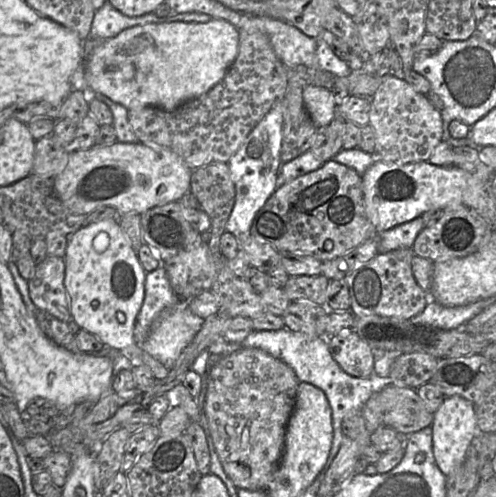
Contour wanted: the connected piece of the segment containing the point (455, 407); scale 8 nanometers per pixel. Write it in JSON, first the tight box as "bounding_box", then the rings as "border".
{"bounding_box":[431,395,478,476],"border":[[[458,395],[445,397],[433,415],[431,428],[435,462],[441,472],[449,476],[462,464],[473,438],[478,433],[475,404]]]}

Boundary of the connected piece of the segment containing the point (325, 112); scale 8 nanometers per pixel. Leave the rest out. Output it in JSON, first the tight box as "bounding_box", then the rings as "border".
{"bounding_box":[303,84,338,128],"border":[[[308,84],[304,87],[303,101],[317,128],[328,127],[332,120],[338,116],[338,107],[328,88]]]}

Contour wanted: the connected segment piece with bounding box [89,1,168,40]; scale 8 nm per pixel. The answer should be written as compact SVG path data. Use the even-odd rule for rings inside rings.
M109 1L95 11L89 37L93 40L107 40L122 31L146 24L168 23L167 17L158 17L154 13L129 17L118 11Z

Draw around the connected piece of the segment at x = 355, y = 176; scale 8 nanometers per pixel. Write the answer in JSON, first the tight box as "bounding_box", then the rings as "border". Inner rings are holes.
{"bounding_box":[249,159,377,262],"border":[[[334,159],[276,189],[256,213],[249,231],[280,253],[305,253],[321,262],[340,257],[377,234],[366,211],[362,176]]]}

